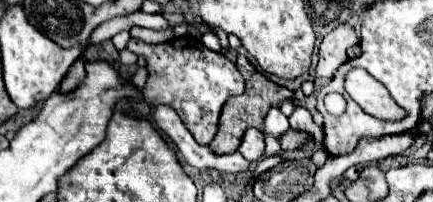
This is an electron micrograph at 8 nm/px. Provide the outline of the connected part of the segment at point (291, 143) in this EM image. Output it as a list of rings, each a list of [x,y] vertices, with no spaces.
[[[290,129],[282,135],[282,138],[280,138],[280,144],[283,150],[292,151],[302,147],[302,144],[304,146],[307,140],[307,132]]]

